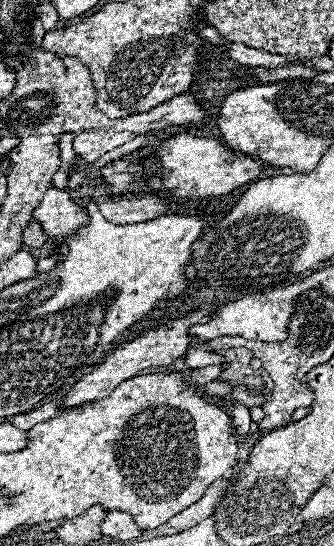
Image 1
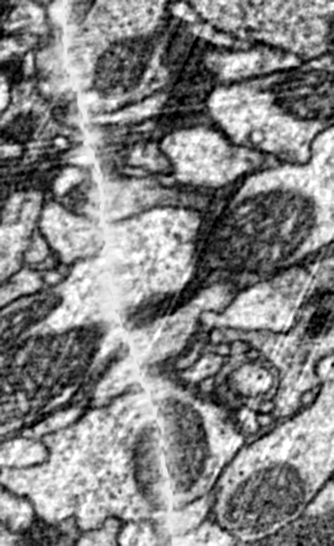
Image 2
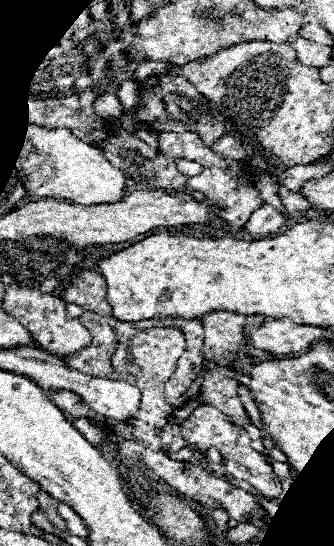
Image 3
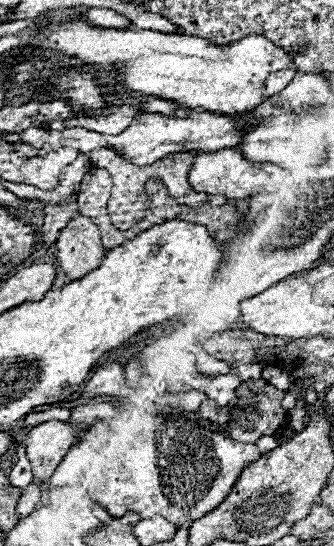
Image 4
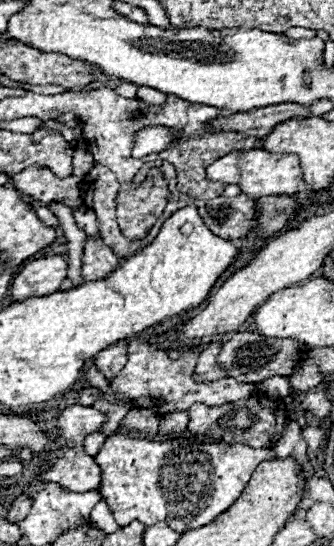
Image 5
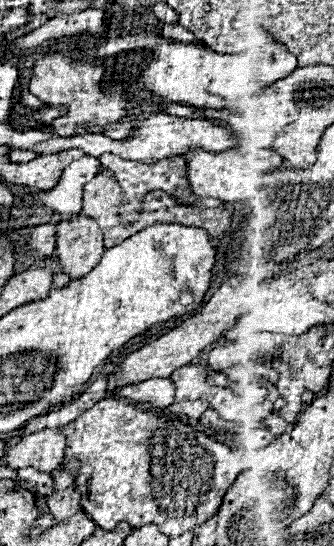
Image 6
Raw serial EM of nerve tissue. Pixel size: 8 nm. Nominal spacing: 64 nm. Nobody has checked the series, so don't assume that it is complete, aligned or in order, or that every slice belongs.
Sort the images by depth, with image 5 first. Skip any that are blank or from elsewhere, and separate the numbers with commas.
5, 3, 4, 6, 2, 1

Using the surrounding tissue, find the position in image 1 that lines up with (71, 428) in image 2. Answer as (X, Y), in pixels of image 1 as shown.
(64, 416)

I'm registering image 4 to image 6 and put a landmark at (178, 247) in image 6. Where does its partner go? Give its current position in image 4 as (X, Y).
(174, 244)

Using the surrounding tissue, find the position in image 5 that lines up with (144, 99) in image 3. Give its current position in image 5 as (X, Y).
(276, 411)

